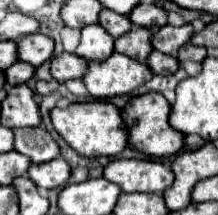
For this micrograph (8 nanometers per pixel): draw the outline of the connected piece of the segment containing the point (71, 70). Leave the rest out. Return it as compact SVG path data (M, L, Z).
M62 53L58 57L52 57L52 61L50 61L50 73L60 83L64 83L68 79L80 79L84 75L86 67L88 67L88 63L80 61L72 53Z

